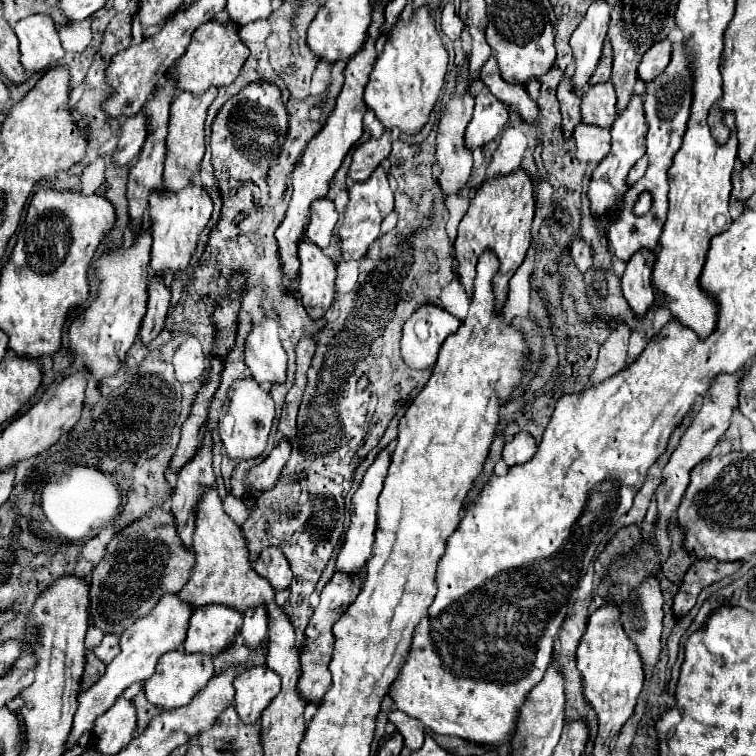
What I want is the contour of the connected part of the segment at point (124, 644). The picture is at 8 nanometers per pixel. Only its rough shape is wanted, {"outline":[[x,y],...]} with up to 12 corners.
{"outline":[[160,597],[120,635],[120,655],[88,691],[68,749],[126,687],[186,639],[192,605]]}

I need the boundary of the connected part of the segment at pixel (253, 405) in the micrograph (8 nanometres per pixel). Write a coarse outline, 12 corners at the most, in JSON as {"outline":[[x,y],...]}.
{"outline":[[252,377],[228,389],[218,433],[234,461],[268,443],[274,401]]}

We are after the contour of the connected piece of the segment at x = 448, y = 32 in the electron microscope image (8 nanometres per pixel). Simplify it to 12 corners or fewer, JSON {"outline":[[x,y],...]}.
{"outline":[[452,3],[442,9],[440,27],[452,41],[460,39],[464,21]]}

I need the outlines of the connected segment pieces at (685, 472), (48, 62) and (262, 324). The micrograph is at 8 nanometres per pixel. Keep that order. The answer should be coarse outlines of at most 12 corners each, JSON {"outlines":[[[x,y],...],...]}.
{"outlines":[[[720,373],[662,471],[654,497],[656,549],[668,557],[668,525],[738,407],[738,373]],[[48,15],[16,23],[22,65],[46,71],[60,65],[64,49]],[[278,321],[252,323],[244,357],[262,385],[284,383],[286,351]]]}

